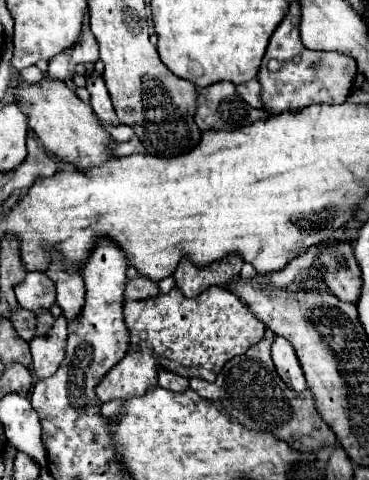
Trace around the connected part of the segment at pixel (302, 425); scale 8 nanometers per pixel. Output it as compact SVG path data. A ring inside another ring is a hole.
M263 337L261 341L251 345L247 353L227 361L213 383L193 377L189 379L189 387L209 401L219 401L227 409L227 413L247 429L271 433L273 437L287 441L295 451L317 451L321 447L331 447L333 443L337 443L337 437L335 433L331 433L331 427L319 417L311 391L295 393L281 381L271 361L271 345L273 339Z

